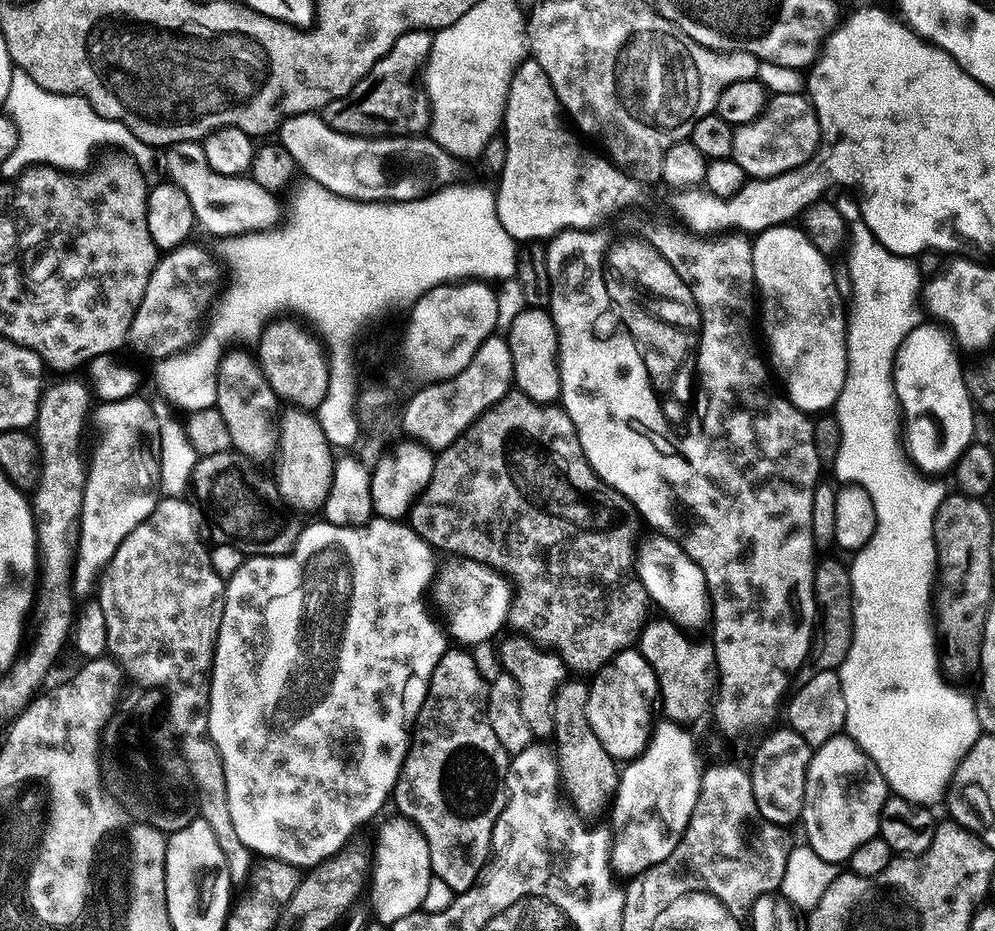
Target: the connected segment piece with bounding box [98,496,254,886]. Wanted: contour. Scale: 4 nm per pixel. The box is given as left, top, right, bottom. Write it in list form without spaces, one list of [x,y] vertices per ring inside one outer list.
[[[161,497],[154,508],[154,510],[147,516],[143,522],[141,522],[138,526],[134,526],[134,530],[130,531],[130,534],[126,535],[126,538],[122,543],[118,546],[118,548],[114,552],[114,556],[110,558],[108,564],[103,570],[103,575],[99,579],[98,585],[98,601],[101,604],[102,612],[105,614],[106,618],[106,638],[108,639],[108,649],[107,651],[110,653],[111,659],[115,660],[117,664],[120,665],[121,668],[124,669],[125,673],[129,677],[132,676],[137,680],[140,684],[148,684],[144,686],[151,686],[156,690],[163,690],[166,693],[166,708],[168,704],[168,716],[172,719],[172,728],[174,731],[180,735],[180,748],[178,744],[178,752],[179,755],[183,756],[185,764],[188,766],[188,776],[190,777],[191,783],[192,780],[196,783],[196,792],[195,795],[198,797],[198,816],[199,819],[204,820],[206,822],[206,826],[210,826],[210,830],[214,830],[214,838],[218,838],[218,846],[222,846],[222,854],[226,854],[226,866],[228,867],[228,873],[230,874],[230,878],[232,879],[233,885],[240,886],[240,883],[247,881],[249,879],[250,873],[253,871],[254,863],[252,864],[252,860],[254,861],[254,854],[249,850],[246,845],[242,842],[242,838],[238,838],[238,834],[234,830],[234,821],[230,819],[230,802],[226,798],[226,774],[222,770],[222,758],[218,754],[218,746],[214,746],[214,742],[210,738],[210,730],[208,729],[208,695],[210,694],[210,682],[212,681],[212,659],[214,658],[214,650],[216,649],[216,639],[218,638],[218,630],[222,626],[222,610],[224,609],[224,590],[226,587],[226,582],[221,578],[220,575],[214,570],[214,566],[210,566],[210,558],[208,557],[208,553],[210,551],[209,545],[206,543],[203,544],[200,541],[200,532],[193,525],[194,522],[194,514],[192,512],[193,505],[189,502],[189,504],[185,501],[183,497]]]

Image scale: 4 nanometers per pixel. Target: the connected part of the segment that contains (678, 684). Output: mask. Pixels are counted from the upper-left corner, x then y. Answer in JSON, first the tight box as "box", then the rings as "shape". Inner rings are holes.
{"box":[638,618,716,722],"shape":[[[671,618],[649,619],[640,630],[638,651],[656,675],[659,699],[664,700],[663,715],[669,720],[689,722],[709,715],[716,694],[716,651],[711,643],[688,640],[683,627]]]}

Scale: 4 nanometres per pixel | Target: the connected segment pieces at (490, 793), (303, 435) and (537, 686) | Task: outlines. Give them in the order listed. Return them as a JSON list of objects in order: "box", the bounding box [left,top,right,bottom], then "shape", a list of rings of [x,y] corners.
[{"box":[394,646,510,894],"shape":[[[452,646],[442,654],[428,683],[428,693],[414,717],[415,727],[410,732],[408,757],[400,767],[394,789],[395,811],[405,820],[411,820],[428,843],[432,875],[446,882],[456,894],[472,887],[488,863],[494,822],[498,822],[498,814],[502,814],[508,801],[510,754],[502,742],[498,742],[494,726],[490,726],[488,721],[489,681],[486,676],[484,680],[475,658],[468,652],[471,651]]]},{"box":[274,406,334,513],"shape":[[[295,406],[285,407],[278,422],[278,443],[275,445],[274,460],[277,460],[274,479],[285,504],[297,513],[312,512],[323,505],[332,485],[334,449],[322,434],[319,419],[311,411]]]},{"box":[499,634,566,737],"shape":[[[512,634],[509,640],[500,644],[500,664],[499,667],[510,673],[514,682],[518,682],[522,718],[526,718],[526,724],[530,726],[533,737],[551,737],[554,694],[557,686],[563,684],[566,679],[564,660],[548,648],[541,647],[536,641],[521,634]]]}]

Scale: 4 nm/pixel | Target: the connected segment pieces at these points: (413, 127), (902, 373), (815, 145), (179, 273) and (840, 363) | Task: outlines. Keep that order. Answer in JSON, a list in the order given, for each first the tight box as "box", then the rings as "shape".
[{"box":[322,30,433,138],"shape":[[[428,30],[402,34],[402,38],[394,42],[392,49],[353,86],[351,92],[322,109],[325,123],[334,131],[350,136],[393,138],[421,135],[430,124],[430,105],[420,79],[432,49],[433,37]]]},{"box":[892,323,977,474],"shape":[[[917,323],[892,362],[892,389],[902,417],[902,448],[921,473],[944,474],[973,443],[977,409],[968,392],[965,369],[960,369],[953,341],[943,327]]]},{"box":[731,93,820,180],"shape":[[[801,93],[776,94],[769,99],[764,112],[754,122],[739,125],[734,131],[734,150],[731,160],[738,162],[742,166],[745,177],[757,180],[768,180],[772,176],[777,176],[783,172],[794,170],[798,166],[807,164],[815,157],[820,147],[820,117],[812,108],[812,101],[807,95]]]},{"box":[127,242,221,362],"shape":[[[185,242],[179,248],[165,251],[157,259],[146,282],[140,305],[130,322],[127,347],[132,347],[140,356],[149,356],[152,362],[165,360],[167,356],[183,352],[189,347],[221,287],[220,268],[216,265],[215,258],[206,249],[192,243]]]},{"box":[752,226,848,413],"shape":[[[800,226],[768,228],[759,233],[752,240],[752,257],[758,296],[764,299],[764,336],[768,339],[768,352],[772,355],[770,364],[775,375],[777,372],[784,383],[783,395],[802,412],[827,413],[840,397],[848,373],[846,312],[840,309],[839,302],[832,297],[836,292],[836,280],[828,265],[831,264],[829,257],[817,250],[808,233]]]}]

